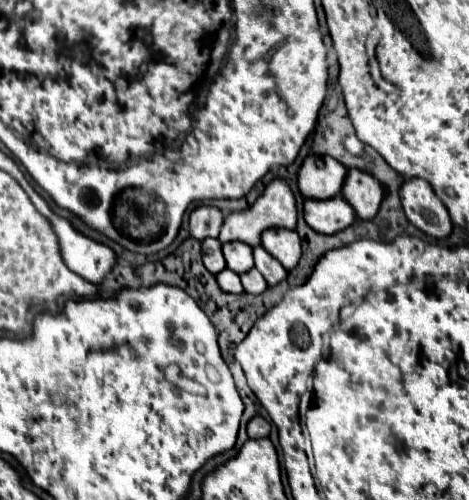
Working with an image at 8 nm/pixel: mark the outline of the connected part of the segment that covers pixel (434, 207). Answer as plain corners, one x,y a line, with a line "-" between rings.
404,180
400,188
402,206
406,218
424,234
434,240
442,240
452,232
452,220
446,212
446,206
432,192
430,184
424,180

